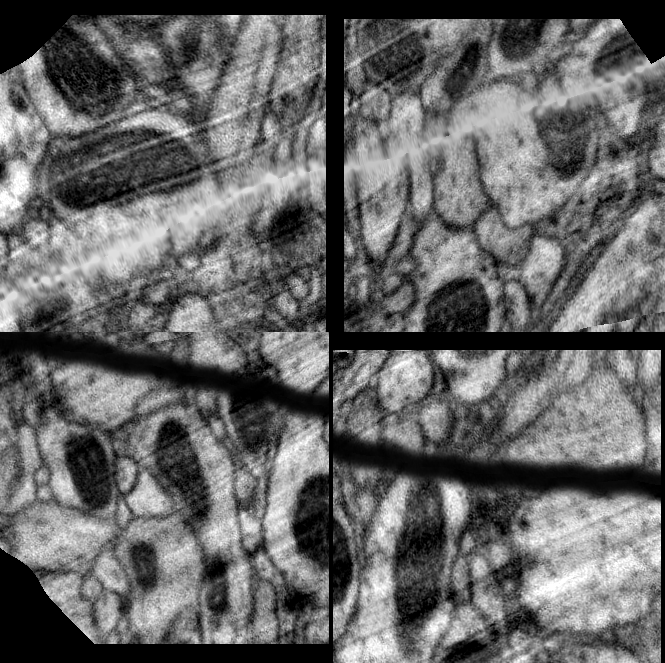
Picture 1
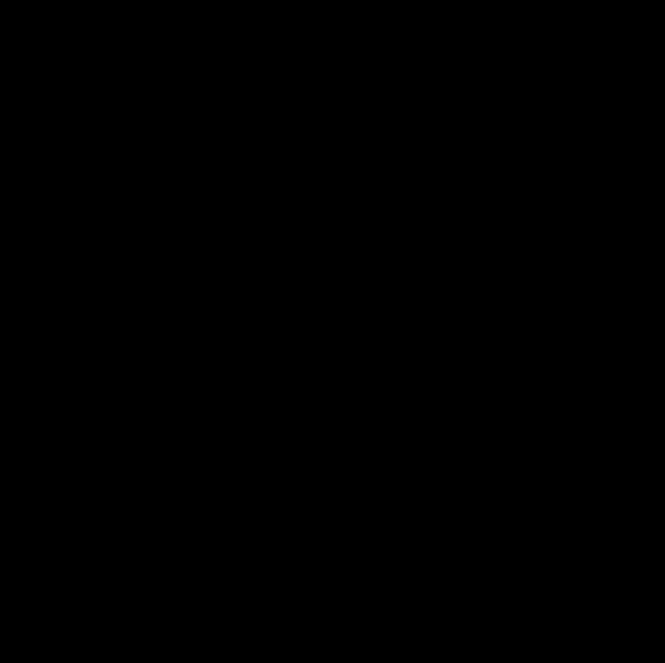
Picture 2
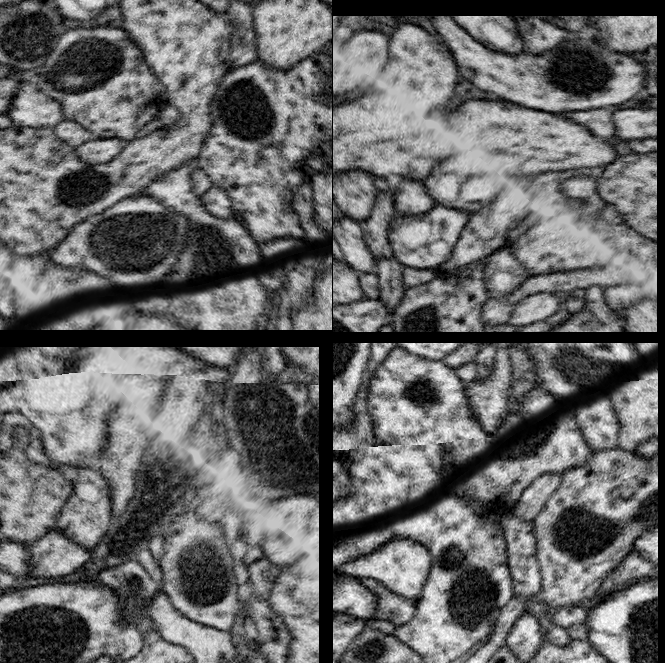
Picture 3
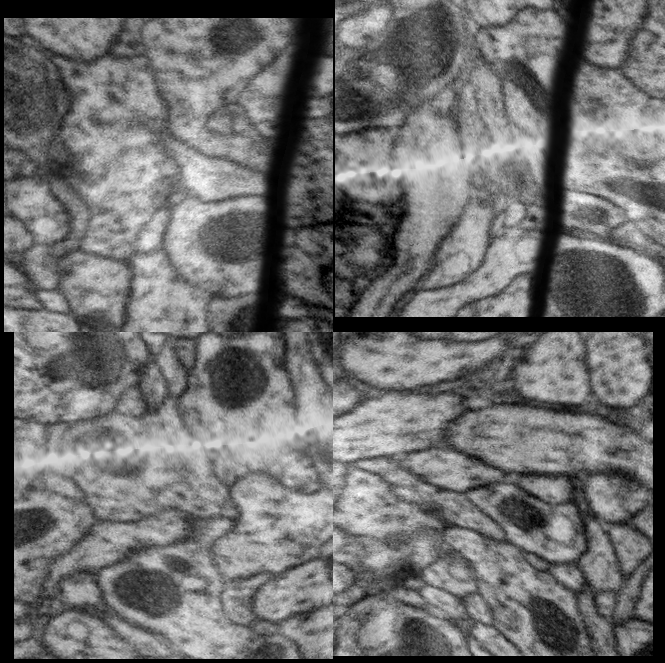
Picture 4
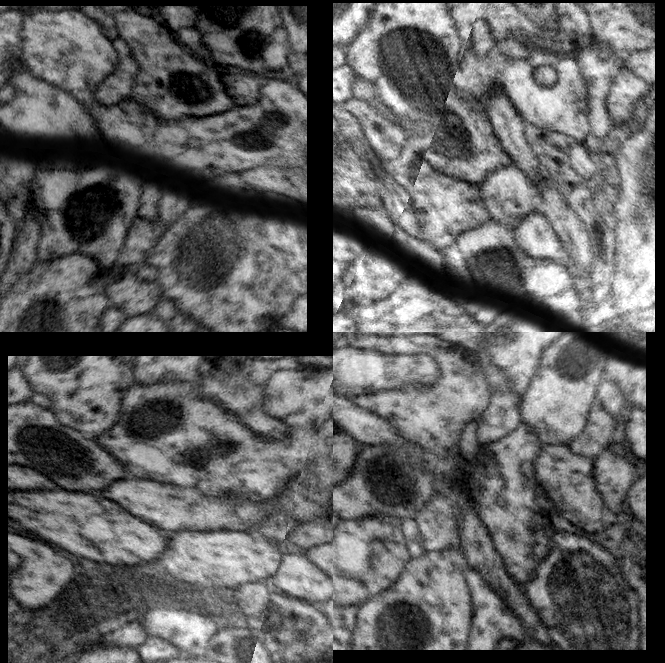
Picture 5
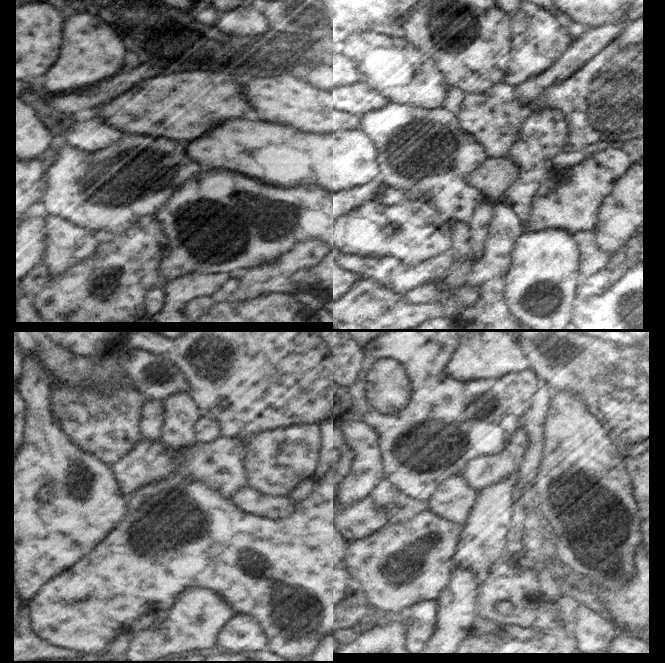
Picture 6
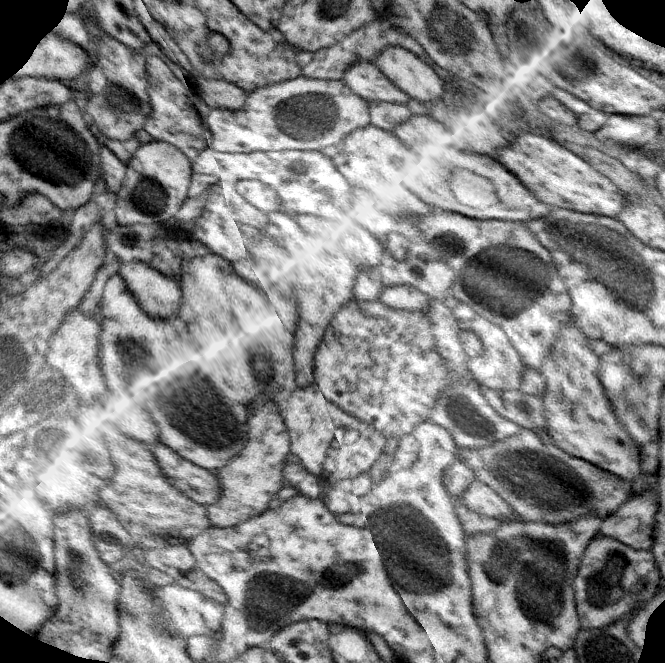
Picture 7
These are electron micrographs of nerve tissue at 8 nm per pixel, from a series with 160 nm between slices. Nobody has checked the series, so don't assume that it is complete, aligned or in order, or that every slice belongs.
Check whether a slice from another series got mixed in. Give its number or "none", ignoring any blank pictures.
1

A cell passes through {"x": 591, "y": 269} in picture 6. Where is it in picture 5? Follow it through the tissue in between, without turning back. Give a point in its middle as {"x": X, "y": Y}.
{"x": 595, "y": 437}

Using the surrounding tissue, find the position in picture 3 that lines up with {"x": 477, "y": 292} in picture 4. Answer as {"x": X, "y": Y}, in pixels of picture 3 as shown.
{"x": 183, "y": 638}

